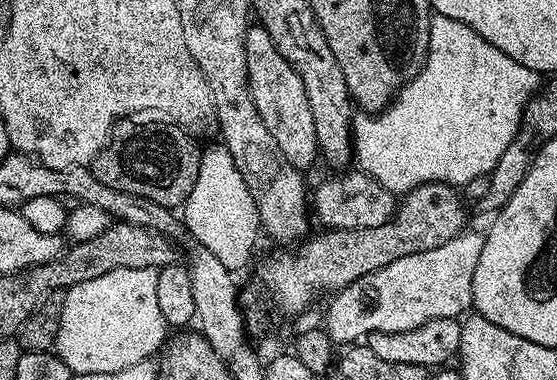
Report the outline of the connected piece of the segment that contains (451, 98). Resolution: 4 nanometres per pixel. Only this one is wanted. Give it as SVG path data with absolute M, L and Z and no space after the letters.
M432 16L429 27L429 51L421 71L378 115L359 115L353 121L353 157L358 168L368 173L381 187L402 195L430 181L461 187L469 179L490 174L501 159L505 147L515 141L523 109L539 92L541 74L509 59L497 51L473 27L449 17Z

